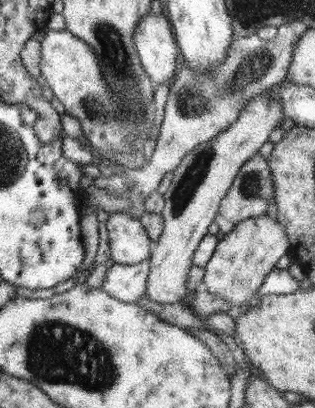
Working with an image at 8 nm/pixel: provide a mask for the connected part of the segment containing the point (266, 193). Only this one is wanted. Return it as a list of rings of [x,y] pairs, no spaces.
[[[258,152],[238,170],[234,183],[222,199],[220,209],[214,218],[214,223],[218,225],[222,233],[230,233],[240,221],[267,215],[268,205],[270,203],[274,205],[274,180],[272,180],[272,169],[268,166],[266,159]]]

